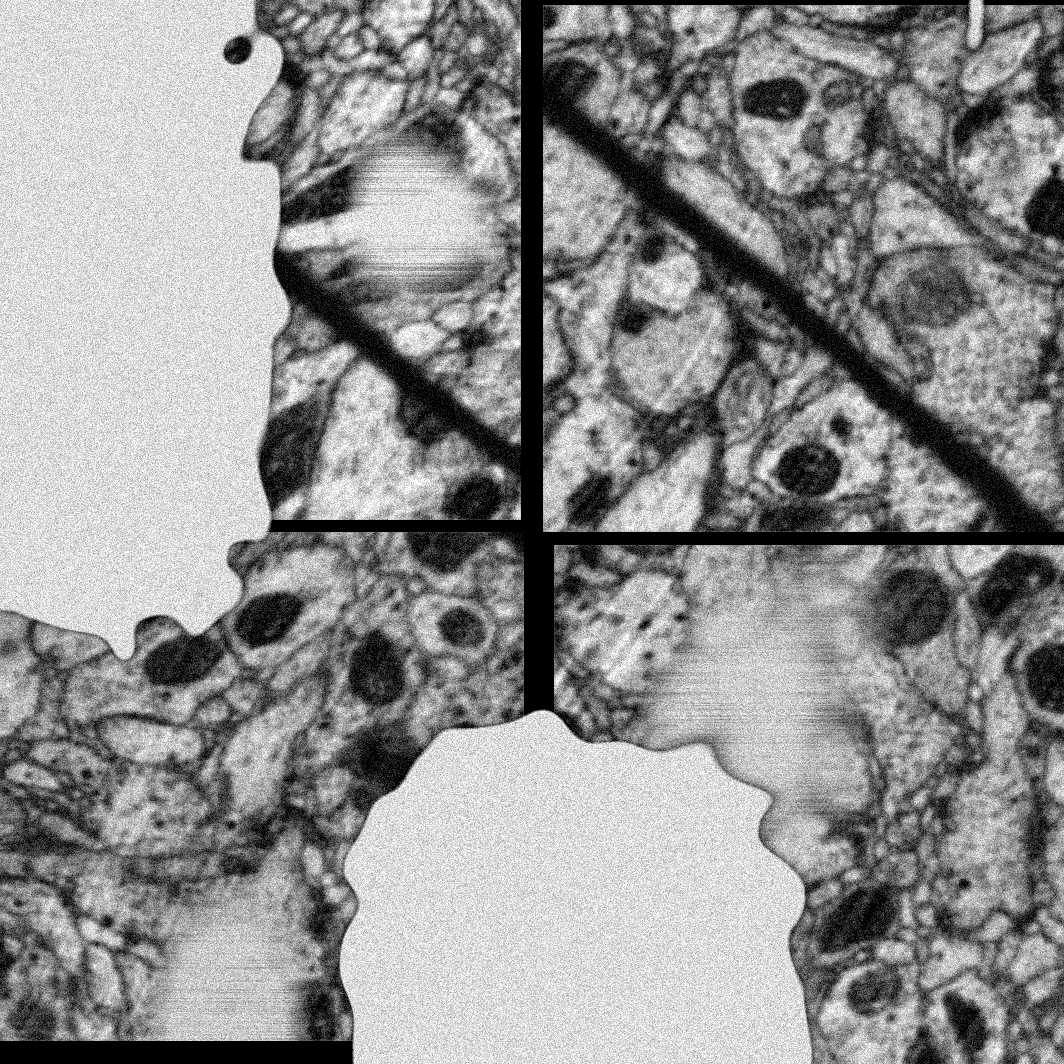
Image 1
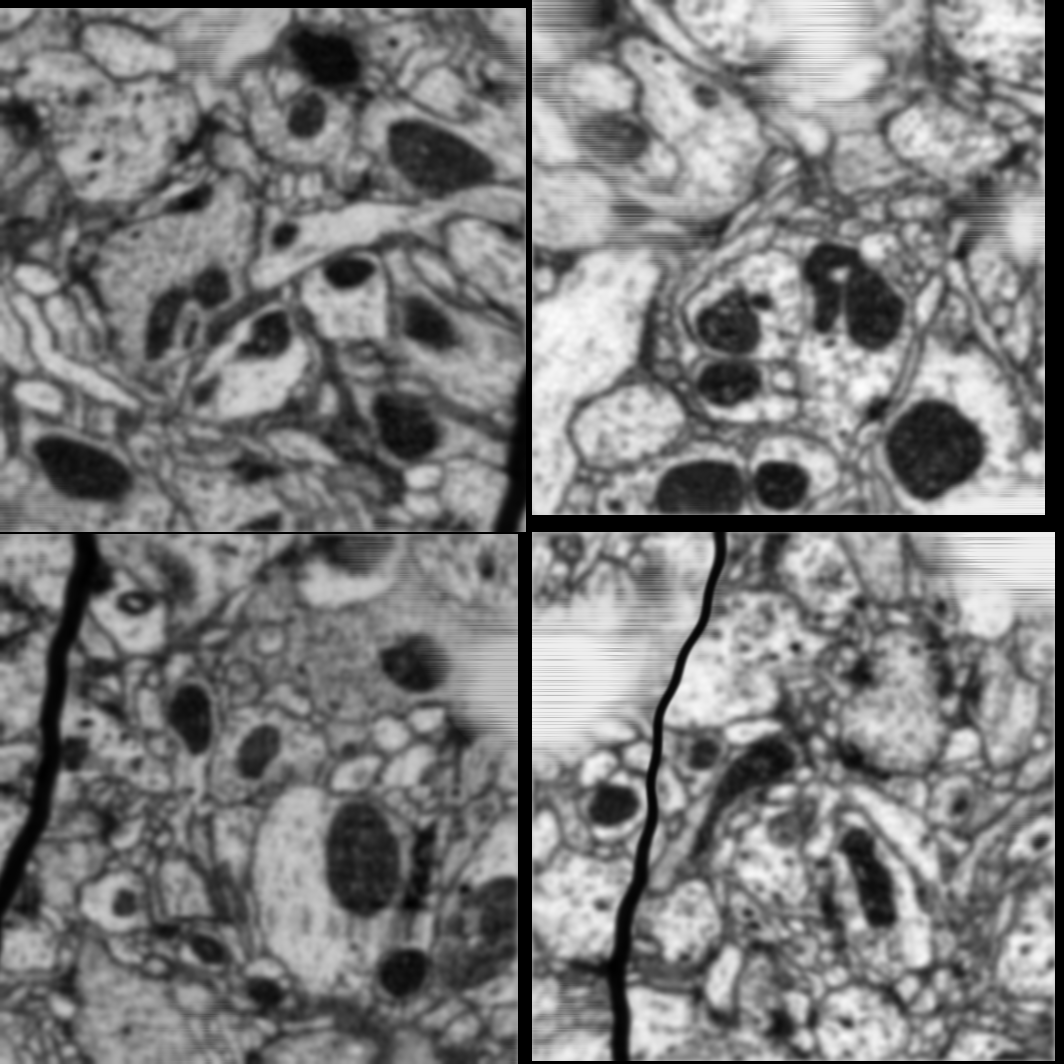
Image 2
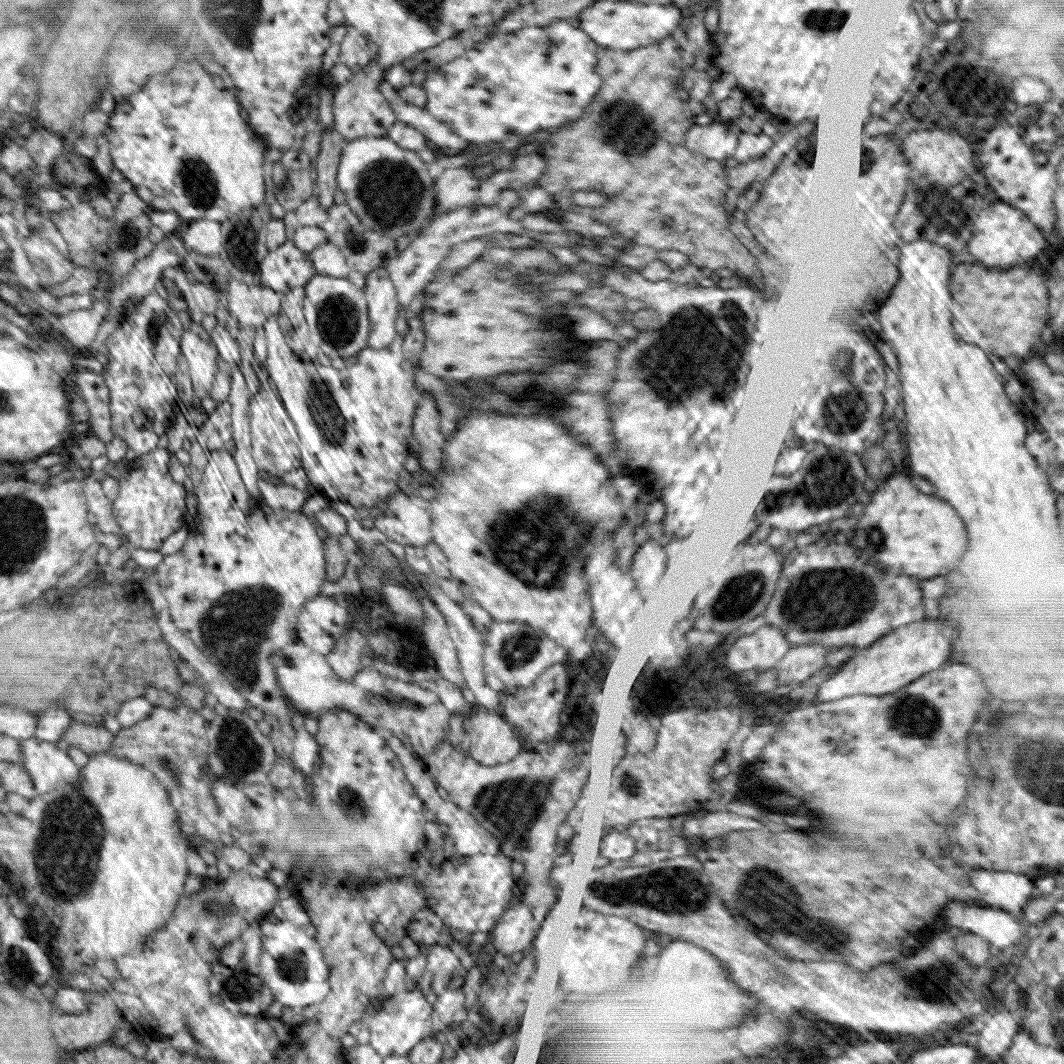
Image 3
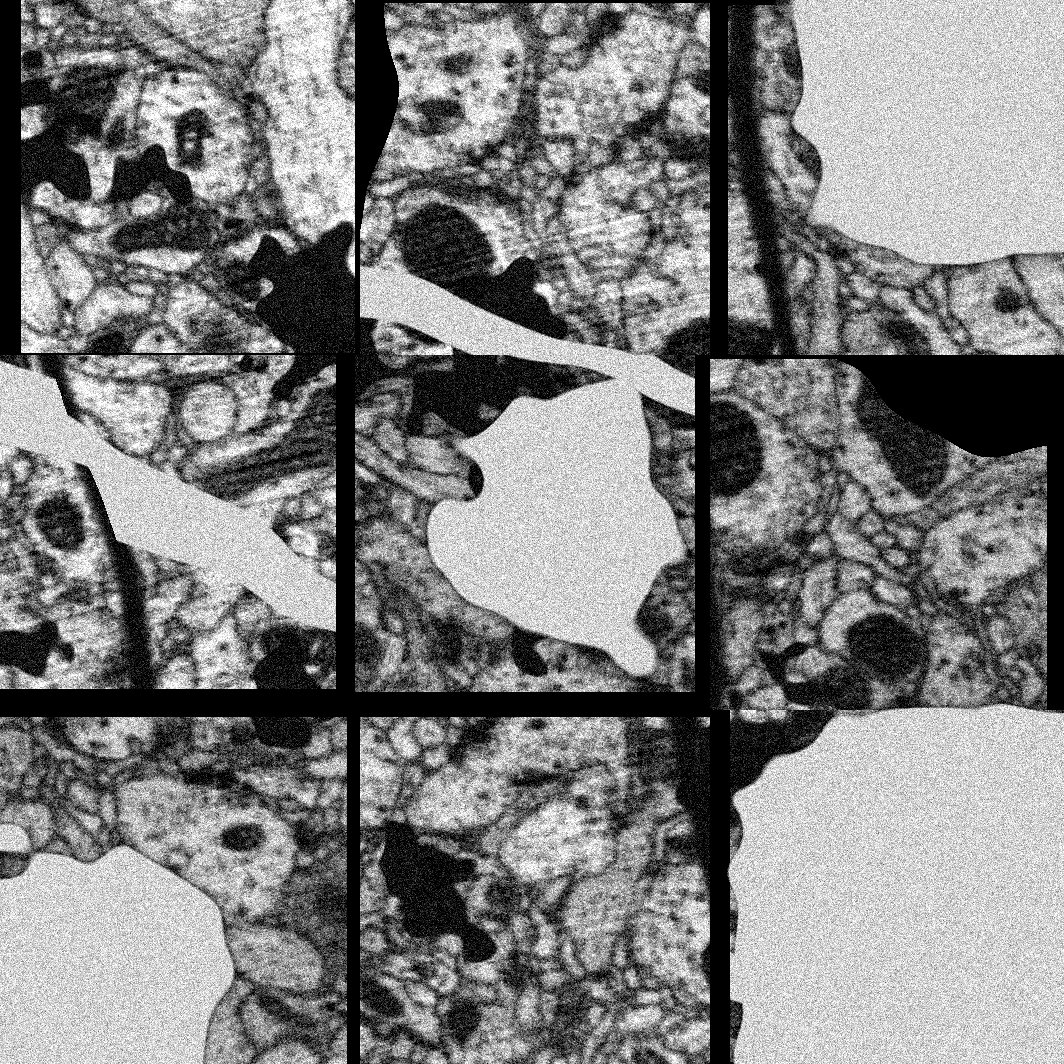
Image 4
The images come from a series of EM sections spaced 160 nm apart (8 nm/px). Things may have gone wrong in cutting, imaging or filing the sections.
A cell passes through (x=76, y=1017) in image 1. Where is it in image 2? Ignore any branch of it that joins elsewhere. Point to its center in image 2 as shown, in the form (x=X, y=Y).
(x=48, y=399)

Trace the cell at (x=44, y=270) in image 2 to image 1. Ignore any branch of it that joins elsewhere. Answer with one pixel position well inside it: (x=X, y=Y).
(x=92, y=931)

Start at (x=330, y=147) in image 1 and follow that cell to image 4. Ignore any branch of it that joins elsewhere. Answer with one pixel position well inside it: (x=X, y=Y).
(x=606, y=233)

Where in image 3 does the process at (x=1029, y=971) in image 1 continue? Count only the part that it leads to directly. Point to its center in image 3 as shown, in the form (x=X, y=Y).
(x=49, y=264)

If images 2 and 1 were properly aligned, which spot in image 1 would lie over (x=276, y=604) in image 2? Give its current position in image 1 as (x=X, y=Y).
(x=310, y=237)

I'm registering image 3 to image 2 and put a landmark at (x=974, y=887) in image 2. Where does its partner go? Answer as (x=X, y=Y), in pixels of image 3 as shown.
(x=63, y=358)

